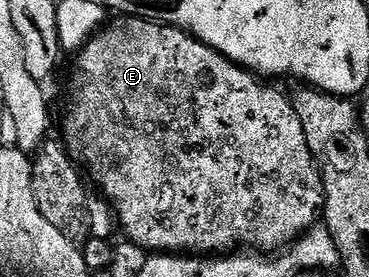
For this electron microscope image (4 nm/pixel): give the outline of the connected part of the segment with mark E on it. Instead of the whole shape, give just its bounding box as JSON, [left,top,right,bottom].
[62,16,324,256]

